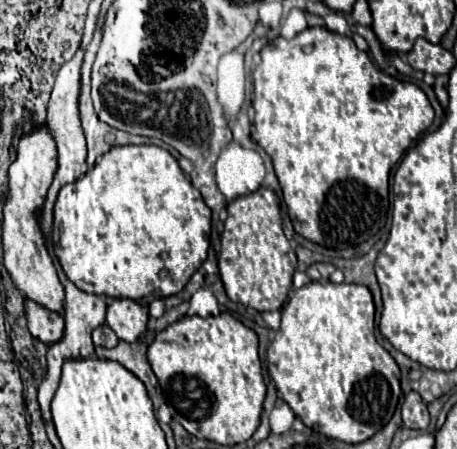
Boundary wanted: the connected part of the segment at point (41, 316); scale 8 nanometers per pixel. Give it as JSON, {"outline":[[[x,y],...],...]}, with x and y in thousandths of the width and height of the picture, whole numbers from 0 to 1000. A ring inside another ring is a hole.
{"outline":[[[57,670],[53,684],[57,684],[61,733],[70,751],[92,759],[96,768],[109,768],[114,759],[131,759],[131,751],[140,751],[140,710],[127,697],[114,697],[70,670]]]}

